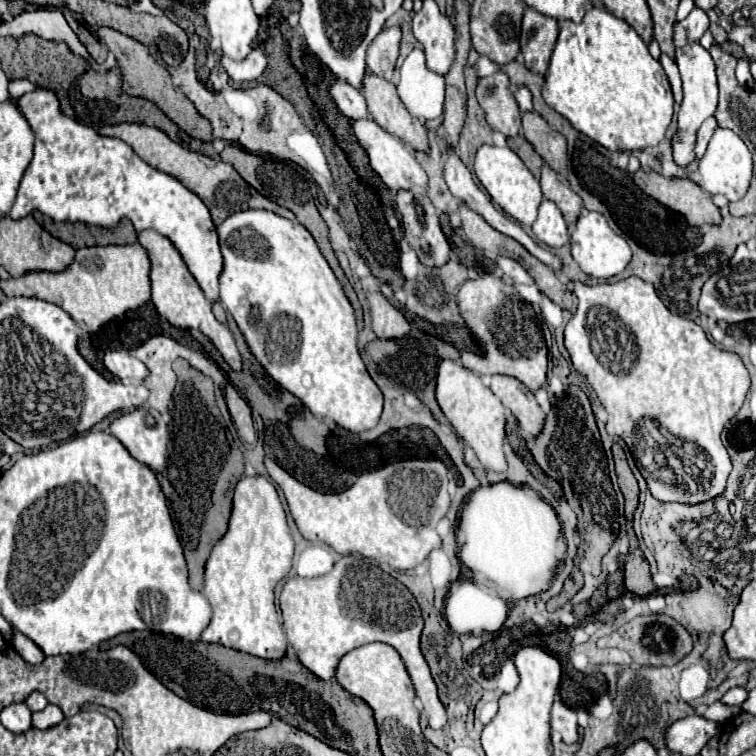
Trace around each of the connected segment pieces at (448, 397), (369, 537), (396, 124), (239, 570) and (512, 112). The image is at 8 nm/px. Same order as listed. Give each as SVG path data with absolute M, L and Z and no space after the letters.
M444 359L436 375L436 399L446 419L458 431L460 439L474 449L480 463L492 471L506 471L506 459L502 451L502 443L506 439L504 433L506 411L500 399L482 383L480 375L472 373L470 369L462 367L456 361Z
M270 457L264 459L264 465L268 469L268 475L282 489L292 517L294 517L300 533L308 541L326 543L340 555L358 553L358 555L376 559L380 563L388 563L390 567L394 567L398 571L414 569L428 557L428 553L434 547L440 547L440 537L436 533L436 525L444 517L444 511L448 511L448 507L450 507L450 495L446 491L450 471L438 459L408 459L408 461L398 461L398 463L386 465L382 469L363 472L350 489L346 489L342 493L332 493L332 495L320 493L320 491L296 481L290 473L286 473Z
M368 71L368 75L364 77L362 95L366 99L370 117L378 125L382 125L388 133L400 137L412 149L428 149L424 125L404 107L404 103L400 103L394 83L390 83L388 79L380 79L378 75L372 75Z
M240 477L234 489L228 531L212 547L204 571L204 597L212 605L212 621L200 641L218 643L262 659L282 659L286 639L274 607L274 587L292 567L294 539L276 487L264 477Z
M504 71L482 77L478 81L478 103L486 113L486 121L494 131L506 137L520 133L520 109L510 91L510 79Z

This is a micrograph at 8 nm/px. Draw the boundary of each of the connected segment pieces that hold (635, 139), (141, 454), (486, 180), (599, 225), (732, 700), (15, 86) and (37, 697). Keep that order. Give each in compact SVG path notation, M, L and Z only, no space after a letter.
M590 7L582 23L560 21L560 35L550 59L542 97L554 111L568 119L574 129L608 151L642 151L658 147L674 115L672 89L660 61L648 53L642 37L626 21L598 7Z
M144 407L122 413L112 421L110 433L116 435L128 453L140 463L152 467L154 471L164 467L170 437L168 425L160 413L154 413L152 417L152 413Z
M482 145L476 151L474 173L480 183L490 193L492 201L498 203L510 217L518 219L524 225L532 225L538 215L538 205L542 201L542 191L538 179L528 171L522 159L510 147L496 147L496 145Z
M582 209L578 221L572 227L570 247L572 247L572 257L580 265L580 269L586 275L598 277L598 279L608 279L612 275L622 273L624 267L628 265L630 257L632 257L632 251L628 247L628 243L610 229L604 215L596 213L596 211L588 211L588 209Z
M732 687L722 699L720 699L720 703L724 703L724 705L740 705L744 699L746 699L746 689L744 687Z
M10 81L10 95L12 95L12 101L16 101L20 95L28 93L28 91L36 91L38 87L30 81Z
M34 691L34 693L26 699L26 705L28 705L32 711L42 711L42 709L48 705L48 701L46 701L46 697L44 697L42 693Z

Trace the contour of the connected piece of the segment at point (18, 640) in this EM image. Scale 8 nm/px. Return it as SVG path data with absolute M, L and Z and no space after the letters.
M12 631L12 637L10 637L10 645L14 647L14 651L24 657L28 663L40 663L44 659L44 653L40 651L40 647L30 641L26 635L22 635L20 631Z

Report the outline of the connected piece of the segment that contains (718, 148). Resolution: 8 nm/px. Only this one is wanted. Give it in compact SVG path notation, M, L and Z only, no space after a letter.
M716 129L708 143L704 159L700 161L698 175L700 175L700 187L710 195L724 195L730 201L738 201L746 195L752 179L752 155L744 145L744 141L734 131Z

